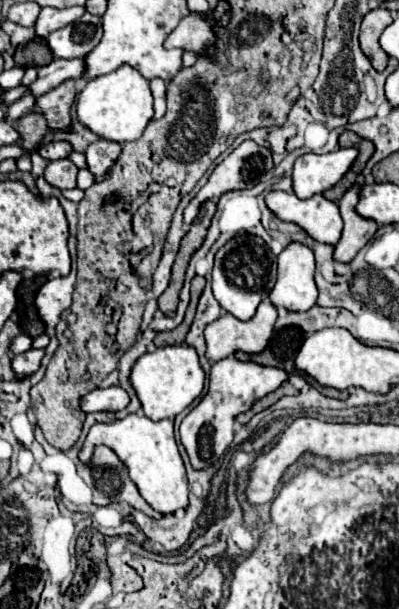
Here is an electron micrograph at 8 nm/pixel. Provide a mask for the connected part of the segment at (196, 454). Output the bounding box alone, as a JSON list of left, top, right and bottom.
[180,356,288,470]

